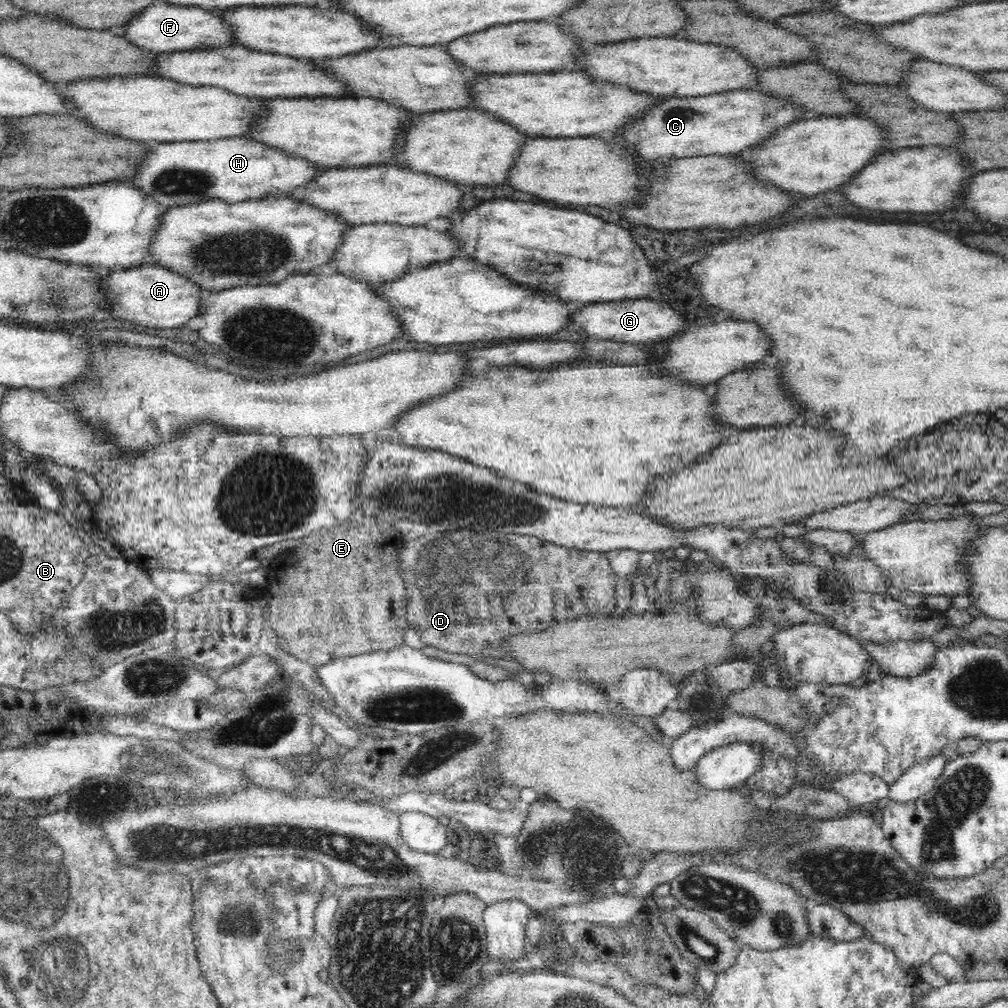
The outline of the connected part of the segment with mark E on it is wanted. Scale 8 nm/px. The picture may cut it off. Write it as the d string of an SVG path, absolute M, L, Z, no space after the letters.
M388 518L384 520L372 520L370 526L368 524L358 524L358 522L344 522L342 525L336 527L330 527L324 531L315 532L310 536L301 538L300 544L288 552L284 552L284 562L282 562L282 556L280 558L270 559L267 568L267 585L266 588L270 592L270 600L268 603L268 623L270 628L277 634L277 643L279 646L290 655L294 655L298 660L310 664L312 667L319 667L333 660L347 657L358 656L369 652L376 651L391 651L404 645L404 634L406 634L406 626L410 619L408 617L408 596L407 585L405 579L405 571L402 567L402 560L399 560L399 556L402 555L401 550L406 540L404 535L400 532L394 532L392 530L392 524L388 522Z

